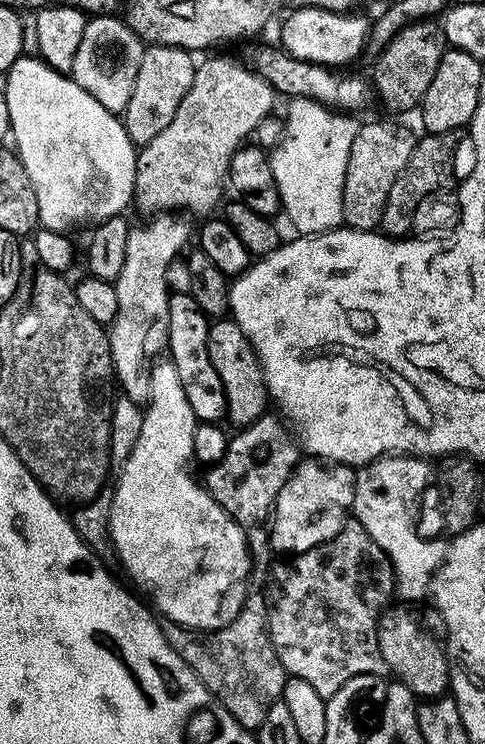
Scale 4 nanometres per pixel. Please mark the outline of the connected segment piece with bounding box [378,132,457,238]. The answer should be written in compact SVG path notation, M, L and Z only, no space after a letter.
M429 132L421 135L414 146L414 154L410 154L410 162L394 178L394 186L390 186L390 194L386 194L386 206L382 210L379 231L385 236L404 238L412 232L412 215L427 196L435 196L452 184L452 175L456 172L456 139L451 132Z

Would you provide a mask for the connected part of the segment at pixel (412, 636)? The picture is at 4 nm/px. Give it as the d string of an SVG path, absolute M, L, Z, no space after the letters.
M389 607L380 618L380 649L385 669L404 684L417 698L435 698L449 691L448 653L436 636L420 625L420 620L408 608Z

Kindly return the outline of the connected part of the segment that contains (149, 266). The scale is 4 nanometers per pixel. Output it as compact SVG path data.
M164 210L156 214L149 224L144 224L141 228L133 227L129 231L126 242L126 262L122 262L122 274L118 274L118 278L114 281L118 294L118 314L108 332L108 345L112 351L115 379L118 381L119 387L120 384L124 387L123 395L129 400L147 401L153 361L165 351L168 342L168 297L170 291L166 284L166 266L185 251L184 243L187 242L188 235L191 232L193 235L194 232L194 228L191 228L180 216L183 215Z

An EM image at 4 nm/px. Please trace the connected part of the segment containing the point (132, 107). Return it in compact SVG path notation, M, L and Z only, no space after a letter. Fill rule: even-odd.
M165 44L145 47L142 66L138 66L138 78L134 78L134 94L130 94L130 102L122 113L124 129L133 144L148 144L150 138L158 138L158 134L170 126L170 118L174 118L178 106L182 106L182 98L186 98L186 90L190 90L194 82L196 65L193 53L187 48Z

